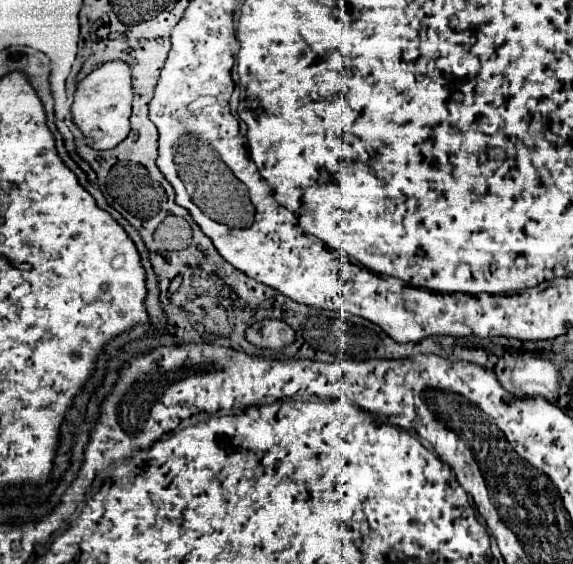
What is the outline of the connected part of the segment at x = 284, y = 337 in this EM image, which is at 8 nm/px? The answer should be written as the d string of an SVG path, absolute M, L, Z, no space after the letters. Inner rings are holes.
M260 320L248 326L246 340L260 348L280 350L294 342L294 330L282 320Z

